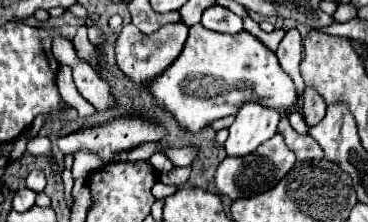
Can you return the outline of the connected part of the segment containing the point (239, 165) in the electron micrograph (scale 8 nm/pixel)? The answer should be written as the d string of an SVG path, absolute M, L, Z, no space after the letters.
M276 133L272 139L268 139L266 143L262 143L262 147L258 147L258 151L238 159L238 157L224 157L220 161L220 165L216 167L214 173L214 187L220 195L226 195L230 199L248 199L254 195L260 195L268 189L272 189L294 165L296 157L294 153L286 147L284 137L280 133Z

